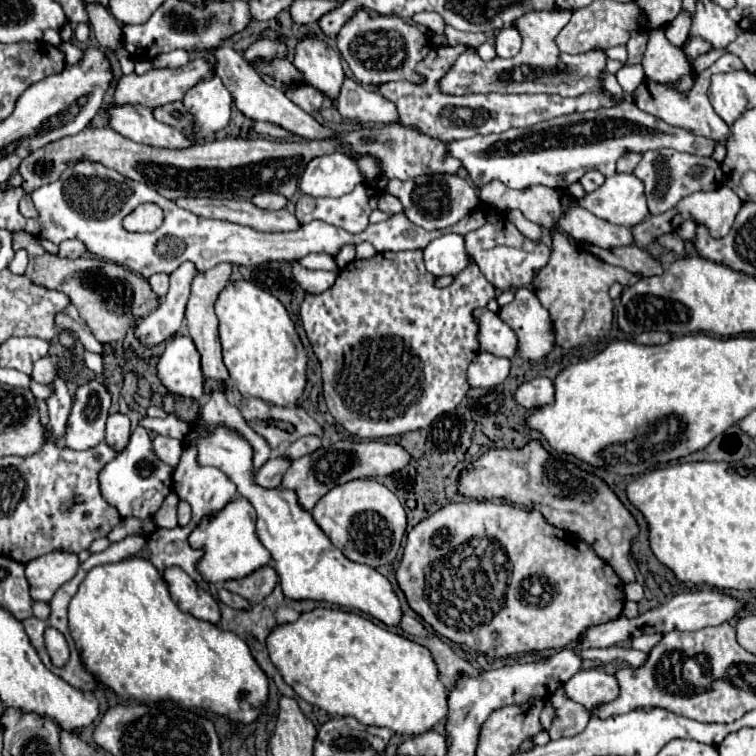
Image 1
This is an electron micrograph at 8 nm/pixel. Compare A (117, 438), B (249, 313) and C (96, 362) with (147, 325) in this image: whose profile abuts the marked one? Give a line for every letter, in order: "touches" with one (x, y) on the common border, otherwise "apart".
A: apart
B: apart
C: apart

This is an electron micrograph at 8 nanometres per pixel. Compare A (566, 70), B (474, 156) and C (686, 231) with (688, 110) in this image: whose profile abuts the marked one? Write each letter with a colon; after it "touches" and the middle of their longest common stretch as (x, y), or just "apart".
A: apart
B: touches (674, 124)
C: apart

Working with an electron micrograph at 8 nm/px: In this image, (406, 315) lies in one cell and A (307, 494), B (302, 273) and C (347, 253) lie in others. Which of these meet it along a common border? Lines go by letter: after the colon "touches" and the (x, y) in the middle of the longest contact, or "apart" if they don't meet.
A: touches (370, 439)
B: touches (326, 288)
C: touches (347, 264)

